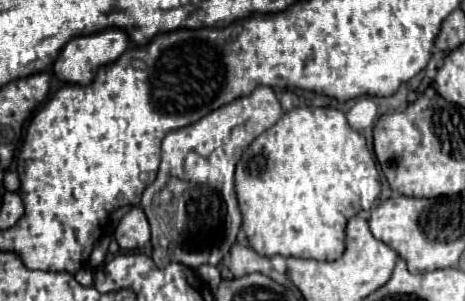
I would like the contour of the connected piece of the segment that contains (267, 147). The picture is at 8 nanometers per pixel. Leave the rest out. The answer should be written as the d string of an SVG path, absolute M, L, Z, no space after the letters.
M304 106L304 108L294 108L290 112L284 112L284 116L266 132L262 132L242 154L240 162L236 164L236 192L238 192L238 202L242 210L242 230L248 236L250 246L260 254L260 256L294 256L294 258L314 258L314 260L338 260L344 252L344 228L346 222L356 216L362 210L368 210L379 197L380 174L372 151L368 148L366 139L362 134L350 128L346 114L336 108L314 108L314 106Z

